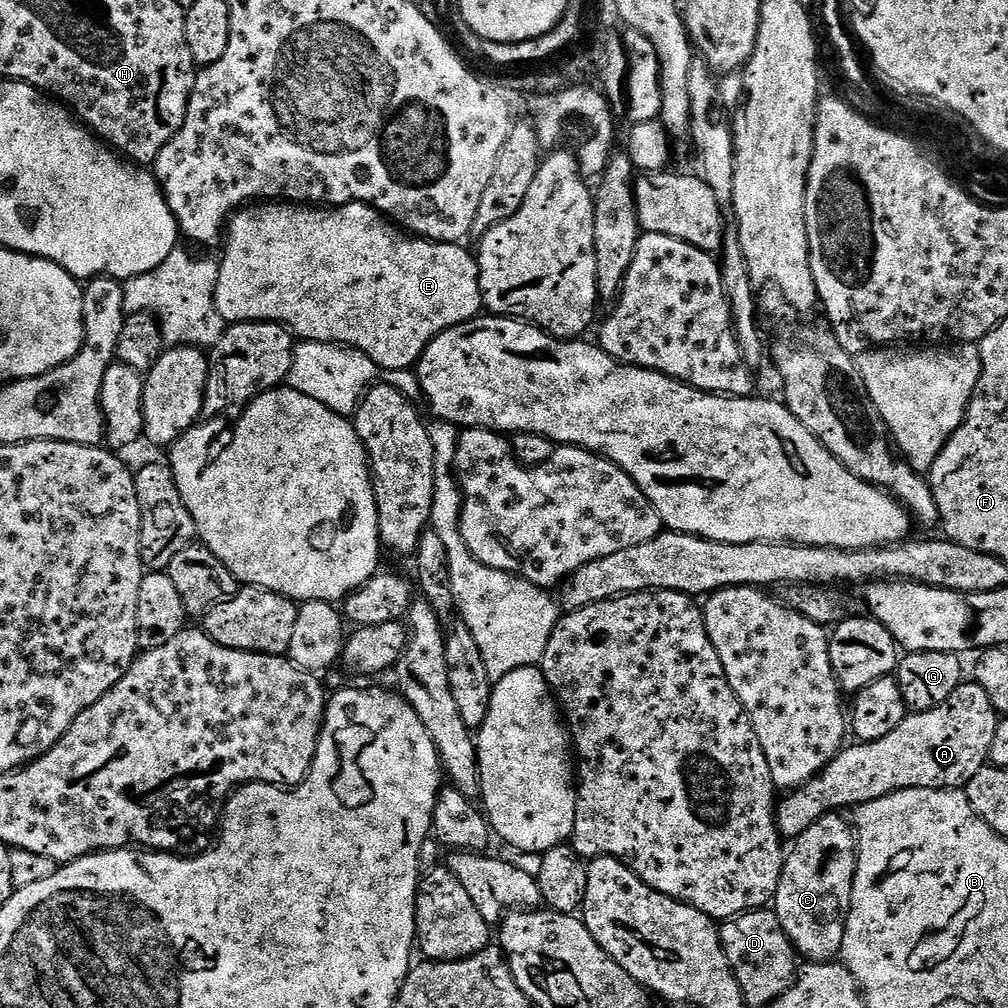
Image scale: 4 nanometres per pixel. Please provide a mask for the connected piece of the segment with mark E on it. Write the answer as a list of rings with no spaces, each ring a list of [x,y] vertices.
[[[260,202],[255,206],[245,206],[231,219],[224,260],[219,261],[220,277],[216,286],[216,309],[225,325],[233,324],[283,324],[293,337],[301,341],[313,340],[323,344],[339,344],[357,348],[365,352],[382,370],[400,372],[403,368],[419,365],[420,357],[428,349],[436,336],[441,336],[447,328],[456,328],[475,320],[481,315],[480,266],[475,255],[463,247],[463,243],[442,244],[405,234],[395,223],[389,222],[368,204],[341,204],[332,206],[301,206],[287,202]]]

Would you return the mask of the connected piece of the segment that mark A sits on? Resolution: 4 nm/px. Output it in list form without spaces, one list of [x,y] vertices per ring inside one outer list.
[[[962,682],[958,686],[958,690],[954,690],[954,694],[950,694],[947,704],[944,704],[940,708],[935,708],[934,710],[926,710],[925,712],[913,711],[911,714],[905,716],[902,726],[898,726],[898,730],[894,730],[890,734],[886,734],[886,738],[882,738],[881,740],[870,740],[867,742],[856,742],[853,743],[853,748],[851,748],[851,746],[845,747],[839,755],[837,755],[835,759],[827,765],[827,767],[823,768],[819,776],[814,777],[808,784],[804,785],[804,787],[789,791],[787,795],[785,795],[788,797],[786,797],[785,800],[783,797],[783,799],[779,801],[778,811],[776,814],[776,823],[780,826],[781,837],[788,838],[788,836],[791,836],[791,838],[797,838],[801,836],[808,827],[814,826],[819,819],[823,818],[825,813],[839,813],[841,810],[845,810],[844,808],[852,810],[862,804],[873,804],[875,800],[880,800],[884,796],[889,796],[895,792],[901,792],[907,788],[963,789],[989,763],[988,755],[994,746],[994,736],[998,730],[1000,722],[1001,717],[991,704],[990,694],[975,682]]]

